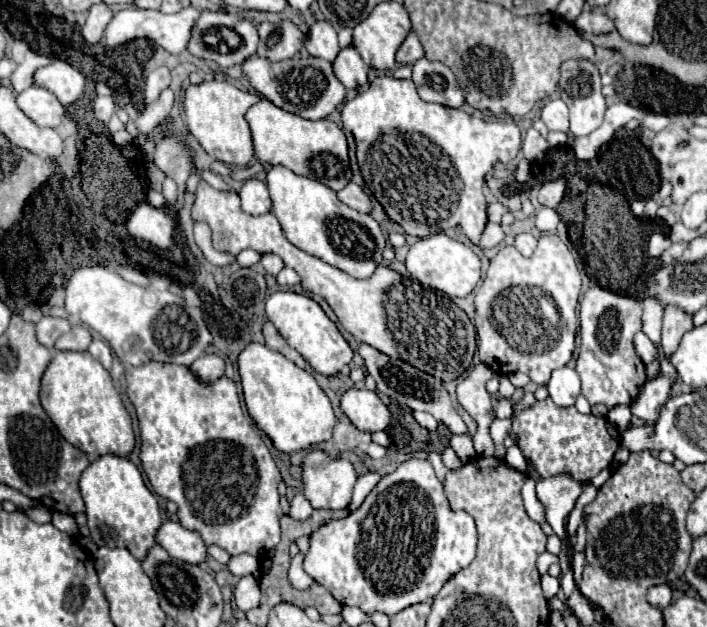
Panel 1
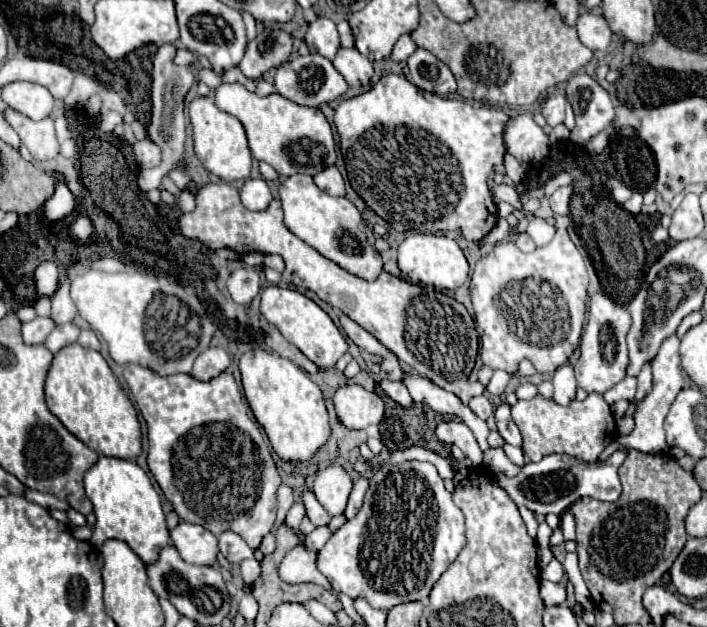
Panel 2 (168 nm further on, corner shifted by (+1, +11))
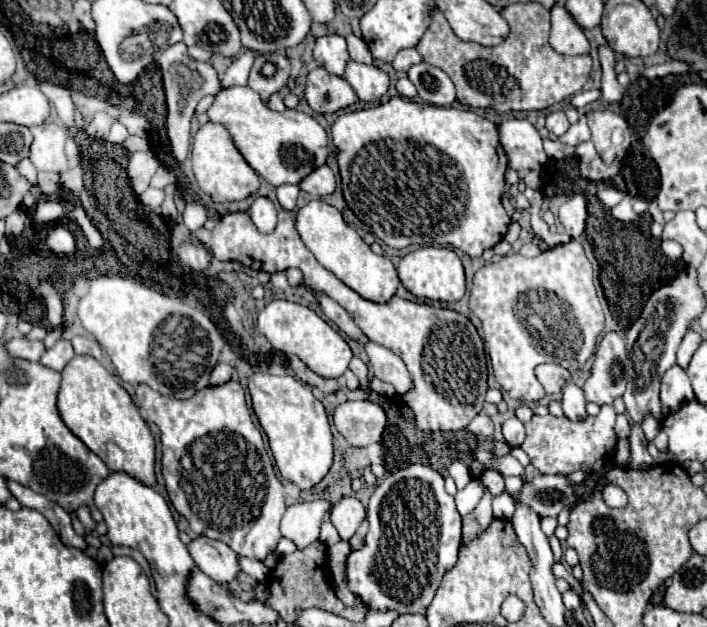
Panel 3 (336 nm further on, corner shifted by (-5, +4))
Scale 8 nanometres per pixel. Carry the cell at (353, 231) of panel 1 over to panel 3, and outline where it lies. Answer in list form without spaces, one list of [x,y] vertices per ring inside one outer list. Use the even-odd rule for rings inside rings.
[[[311,200],[297,212],[297,230],[303,244],[311,250],[317,262],[333,272],[345,286],[357,292],[365,300],[385,302],[391,300],[399,286],[399,276],[393,262],[385,256],[377,256],[361,240],[361,236],[343,220],[341,212],[323,200]]]

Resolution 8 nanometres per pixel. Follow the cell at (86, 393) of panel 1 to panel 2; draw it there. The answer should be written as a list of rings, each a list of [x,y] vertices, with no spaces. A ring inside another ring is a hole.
[[[73,343],[55,353],[45,379],[45,401],[69,433],[101,455],[135,459],[141,453],[141,427],[135,407],[99,351]]]

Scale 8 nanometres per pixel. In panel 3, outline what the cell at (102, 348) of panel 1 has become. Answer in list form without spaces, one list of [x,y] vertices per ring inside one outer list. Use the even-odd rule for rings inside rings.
[[[75,336],[75,338],[71,338],[71,344],[73,344],[75,354],[89,354],[93,358],[101,358],[101,346],[93,338]]]

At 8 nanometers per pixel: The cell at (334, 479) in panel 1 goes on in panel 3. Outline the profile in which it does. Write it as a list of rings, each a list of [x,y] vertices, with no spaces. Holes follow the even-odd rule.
[[[345,496],[331,508],[331,522],[335,524],[341,540],[345,542],[349,542],[349,538],[357,532],[365,516],[365,506],[355,496]]]

